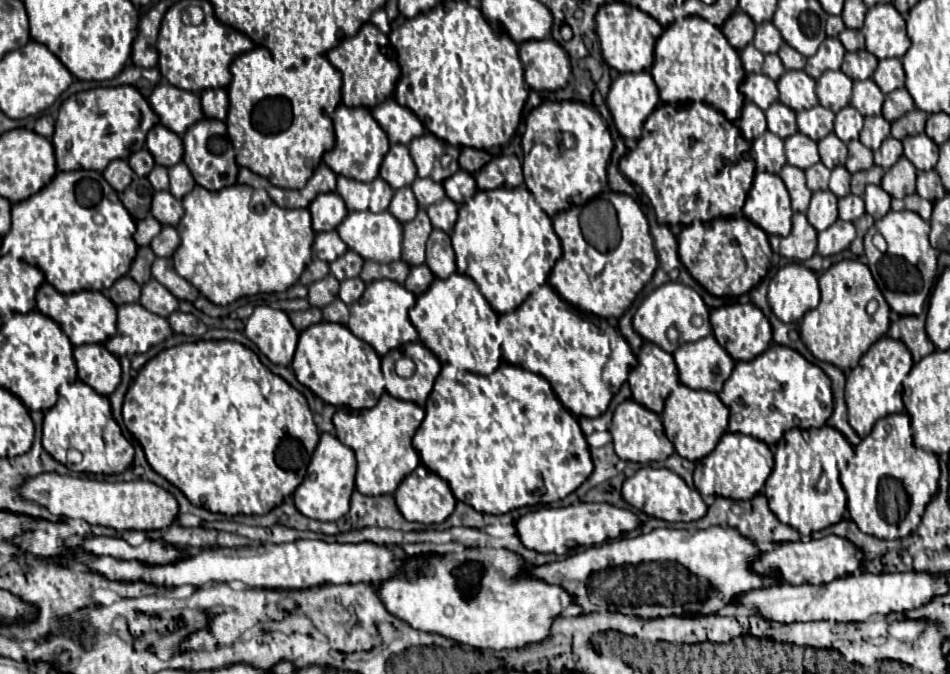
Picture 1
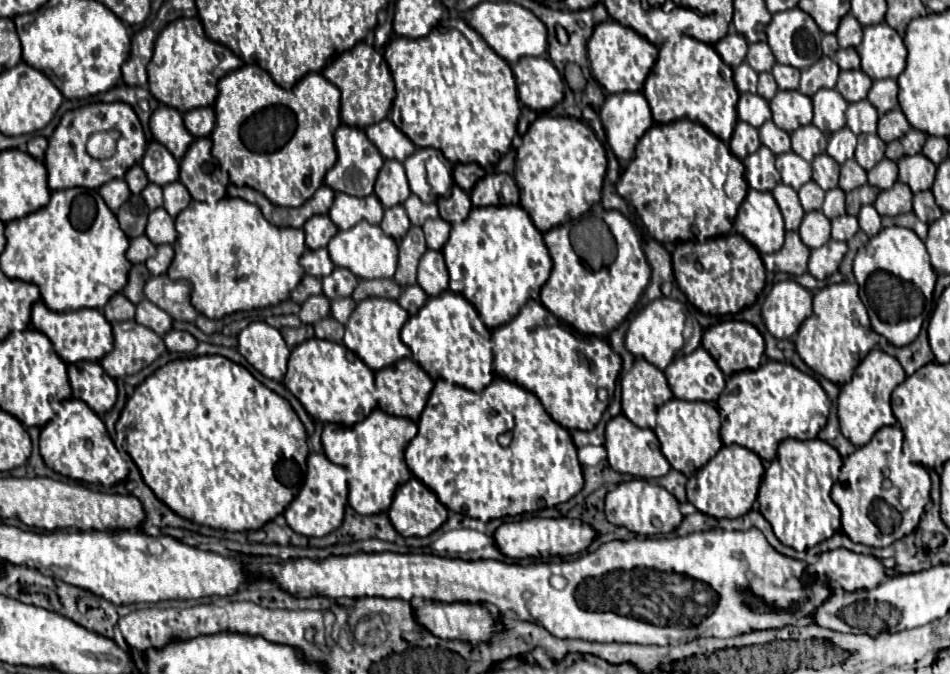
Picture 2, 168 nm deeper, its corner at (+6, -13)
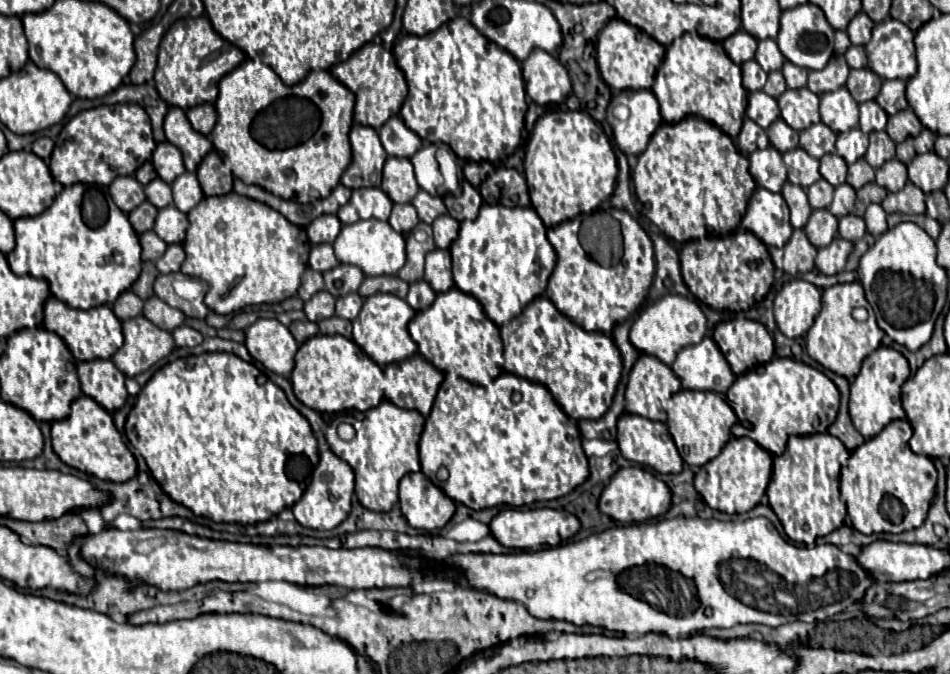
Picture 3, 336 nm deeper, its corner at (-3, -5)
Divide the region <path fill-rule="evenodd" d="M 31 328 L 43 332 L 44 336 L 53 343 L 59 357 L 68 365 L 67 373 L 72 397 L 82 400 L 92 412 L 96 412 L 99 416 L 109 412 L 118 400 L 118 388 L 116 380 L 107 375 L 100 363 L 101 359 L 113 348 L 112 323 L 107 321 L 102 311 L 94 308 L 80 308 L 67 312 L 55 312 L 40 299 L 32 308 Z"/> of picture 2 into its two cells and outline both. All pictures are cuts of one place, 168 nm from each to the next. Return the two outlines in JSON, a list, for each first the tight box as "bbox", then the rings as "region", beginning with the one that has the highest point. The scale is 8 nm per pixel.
[{"bbox":[31,299,113,365],"region":[[[40,299],[32,308],[31,328],[43,332],[44,336],[51,340],[55,351],[67,365],[80,360],[101,361],[113,348],[112,323],[107,321],[100,309],[80,308],[55,312]]]},{"bbox":[67,360,118,416],"region":[[[80,360],[70,363],[67,373],[72,397],[82,400],[99,416],[109,412],[118,400],[116,380],[107,375],[100,361]]]}]

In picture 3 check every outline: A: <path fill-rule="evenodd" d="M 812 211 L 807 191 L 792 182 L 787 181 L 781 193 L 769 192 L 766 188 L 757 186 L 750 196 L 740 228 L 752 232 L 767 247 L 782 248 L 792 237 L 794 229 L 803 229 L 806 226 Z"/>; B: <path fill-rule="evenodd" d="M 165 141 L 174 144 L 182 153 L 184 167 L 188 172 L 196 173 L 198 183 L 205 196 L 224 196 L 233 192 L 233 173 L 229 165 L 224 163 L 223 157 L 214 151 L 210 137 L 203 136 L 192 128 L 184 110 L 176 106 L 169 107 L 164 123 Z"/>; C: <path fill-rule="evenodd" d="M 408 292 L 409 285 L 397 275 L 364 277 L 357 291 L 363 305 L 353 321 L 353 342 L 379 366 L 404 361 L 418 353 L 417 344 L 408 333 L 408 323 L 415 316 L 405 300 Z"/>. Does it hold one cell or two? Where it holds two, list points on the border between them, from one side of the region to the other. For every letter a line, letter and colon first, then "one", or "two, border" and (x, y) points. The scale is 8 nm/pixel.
A: two, border (781, 192), (789, 211), (789, 223), (794, 228)
B: two, border (213, 151), (210, 151), (201, 160), (197, 165), (196, 172)
C: two, border (362, 298), (373, 293), (390, 292), (404, 299)

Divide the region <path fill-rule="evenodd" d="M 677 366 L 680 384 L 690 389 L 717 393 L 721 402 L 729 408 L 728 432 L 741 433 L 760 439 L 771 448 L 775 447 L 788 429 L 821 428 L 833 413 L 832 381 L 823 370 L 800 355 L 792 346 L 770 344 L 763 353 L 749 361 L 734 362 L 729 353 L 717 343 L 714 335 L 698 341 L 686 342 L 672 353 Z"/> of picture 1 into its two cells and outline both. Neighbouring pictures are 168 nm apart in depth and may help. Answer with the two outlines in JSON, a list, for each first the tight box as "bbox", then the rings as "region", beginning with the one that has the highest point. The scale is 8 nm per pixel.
[{"bbox":[672,335,734,393],"region":[[[714,335],[686,342],[672,353],[680,384],[720,393],[734,368],[734,360]]]},{"bbox":[718,344,833,448],"region":[[[770,344],[763,353],[749,361],[734,362],[730,377],[718,393],[721,402],[729,408],[728,432],[741,433],[760,439],[771,448],[775,447],[788,429],[821,428],[833,413],[832,381],[823,370],[800,355],[792,346]]]}]

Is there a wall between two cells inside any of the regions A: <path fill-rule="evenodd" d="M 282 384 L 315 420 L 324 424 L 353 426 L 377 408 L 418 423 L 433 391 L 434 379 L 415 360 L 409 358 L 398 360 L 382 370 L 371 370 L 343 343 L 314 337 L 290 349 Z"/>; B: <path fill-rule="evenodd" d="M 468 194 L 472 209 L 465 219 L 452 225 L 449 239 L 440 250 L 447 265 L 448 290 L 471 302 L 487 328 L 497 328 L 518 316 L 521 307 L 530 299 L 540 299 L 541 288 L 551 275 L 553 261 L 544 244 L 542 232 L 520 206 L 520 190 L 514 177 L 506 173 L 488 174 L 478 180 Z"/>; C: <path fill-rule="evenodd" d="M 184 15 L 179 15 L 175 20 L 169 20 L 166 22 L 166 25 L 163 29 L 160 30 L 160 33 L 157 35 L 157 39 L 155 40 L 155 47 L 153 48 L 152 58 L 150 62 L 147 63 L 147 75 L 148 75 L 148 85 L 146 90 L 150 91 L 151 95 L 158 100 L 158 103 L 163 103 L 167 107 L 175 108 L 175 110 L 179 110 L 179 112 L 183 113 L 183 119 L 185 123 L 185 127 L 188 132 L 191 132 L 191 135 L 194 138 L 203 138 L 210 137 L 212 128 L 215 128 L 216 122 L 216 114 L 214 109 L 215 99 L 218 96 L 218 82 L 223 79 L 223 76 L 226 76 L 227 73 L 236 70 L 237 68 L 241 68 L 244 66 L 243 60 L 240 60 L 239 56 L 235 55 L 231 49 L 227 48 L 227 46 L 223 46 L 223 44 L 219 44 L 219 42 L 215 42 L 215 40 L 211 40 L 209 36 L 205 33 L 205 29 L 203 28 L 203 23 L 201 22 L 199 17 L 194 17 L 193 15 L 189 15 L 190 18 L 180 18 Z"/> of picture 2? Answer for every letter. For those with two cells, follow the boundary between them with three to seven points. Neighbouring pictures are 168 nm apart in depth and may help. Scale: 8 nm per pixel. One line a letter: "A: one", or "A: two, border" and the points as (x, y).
A: two, border (376, 370), (374, 372), (374, 387), (379, 407)
B: two, border (519, 205), (495, 205), (472, 207)
C: two, border (213, 107), (211, 105), (195, 107), (183, 113)

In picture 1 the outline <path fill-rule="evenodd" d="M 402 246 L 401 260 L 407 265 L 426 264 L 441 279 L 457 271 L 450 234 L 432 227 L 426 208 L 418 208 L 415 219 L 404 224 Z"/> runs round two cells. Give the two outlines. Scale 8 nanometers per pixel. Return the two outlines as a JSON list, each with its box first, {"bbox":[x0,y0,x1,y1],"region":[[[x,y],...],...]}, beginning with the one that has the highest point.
[{"bbox":[401,208,432,266],"region":[[[418,208],[415,219],[404,224],[401,260],[405,264],[410,266],[425,264],[426,246],[432,231],[432,223],[427,216],[426,208]]]},{"bbox":[425,228,457,279],"region":[[[433,228],[426,246],[425,264],[436,278],[445,279],[456,273],[457,265],[450,234]]]}]

